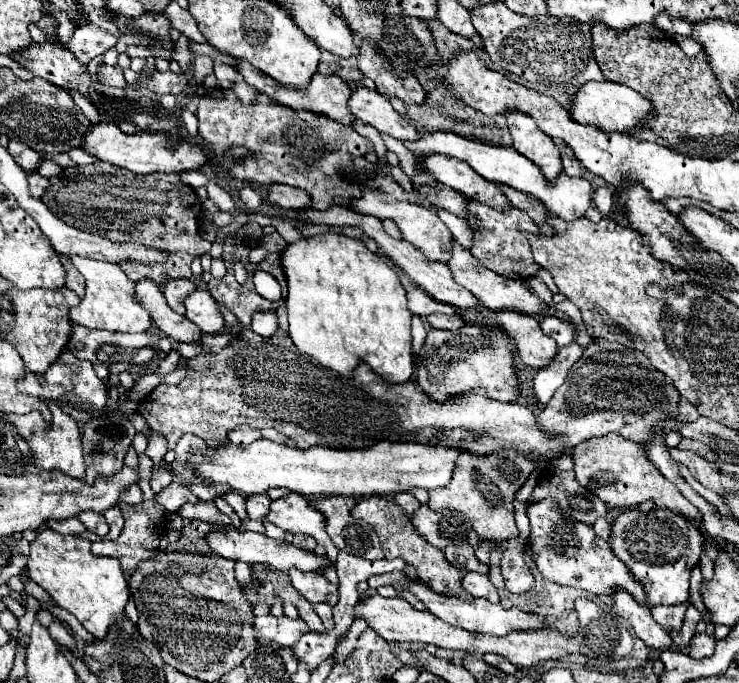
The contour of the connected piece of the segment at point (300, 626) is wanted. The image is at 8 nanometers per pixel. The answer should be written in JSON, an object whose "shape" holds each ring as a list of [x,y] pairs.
{"shape":[[[266,614],[266,616],[254,618],[254,632],[262,646],[276,642],[282,648],[286,648],[286,646],[292,648],[292,644],[296,644],[300,640],[300,636],[308,632],[308,626],[300,618],[292,620],[288,616],[276,618],[272,614]]]}

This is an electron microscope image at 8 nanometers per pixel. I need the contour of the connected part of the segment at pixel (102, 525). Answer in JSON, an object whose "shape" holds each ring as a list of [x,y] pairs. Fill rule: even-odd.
{"shape":[[[82,512],[82,514],[78,514],[78,518],[80,518],[80,522],[86,526],[88,532],[94,532],[94,534],[98,534],[98,536],[102,536],[102,538],[108,534],[108,524],[106,524],[106,520],[104,520],[102,514]]]}

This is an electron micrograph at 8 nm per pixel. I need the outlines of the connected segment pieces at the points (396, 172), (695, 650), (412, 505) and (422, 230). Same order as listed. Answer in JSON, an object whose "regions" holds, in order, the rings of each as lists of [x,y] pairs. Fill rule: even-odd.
{"regions":[[[[388,164],[387,168],[390,170],[392,177],[398,182],[400,188],[402,188],[404,192],[412,192],[412,190],[414,190],[414,188],[412,188],[411,180],[402,171],[400,166],[391,166]]],[[[696,632],[694,638],[690,640],[688,654],[690,654],[692,658],[706,658],[706,656],[712,656],[714,644],[716,644],[714,636],[710,636],[710,634],[706,634],[706,632],[702,632],[702,634]]],[[[398,492],[398,496],[394,496],[394,500],[396,500],[396,504],[398,504],[408,516],[412,516],[414,510],[420,506],[420,502],[418,502],[410,492]]],[[[378,190],[366,192],[358,200],[350,200],[350,208],[356,210],[356,212],[360,212],[360,214],[370,214],[370,216],[376,216],[376,218],[382,218],[382,220],[384,218],[394,220],[398,224],[400,232],[404,234],[404,240],[408,240],[410,244],[414,244],[428,260],[436,260],[436,262],[450,260],[450,250],[452,250],[450,240],[452,240],[452,234],[440,222],[440,218],[434,212],[430,212],[430,210],[418,206],[418,204],[410,204],[410,202],[404,202],[404,200],[400,202],[400,200],[392,198],[392,196],[388,196],[386,192],[378,192]]]]}

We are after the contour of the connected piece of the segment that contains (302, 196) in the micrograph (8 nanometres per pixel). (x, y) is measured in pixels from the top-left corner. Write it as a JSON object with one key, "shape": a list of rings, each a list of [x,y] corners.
{"shape":[[[286,184],[268,186],[268,200],[280,208],[286,208],[286,210],[298,210],[298,208],[310,206],[310,196],[304,190],[292,188]]]}

